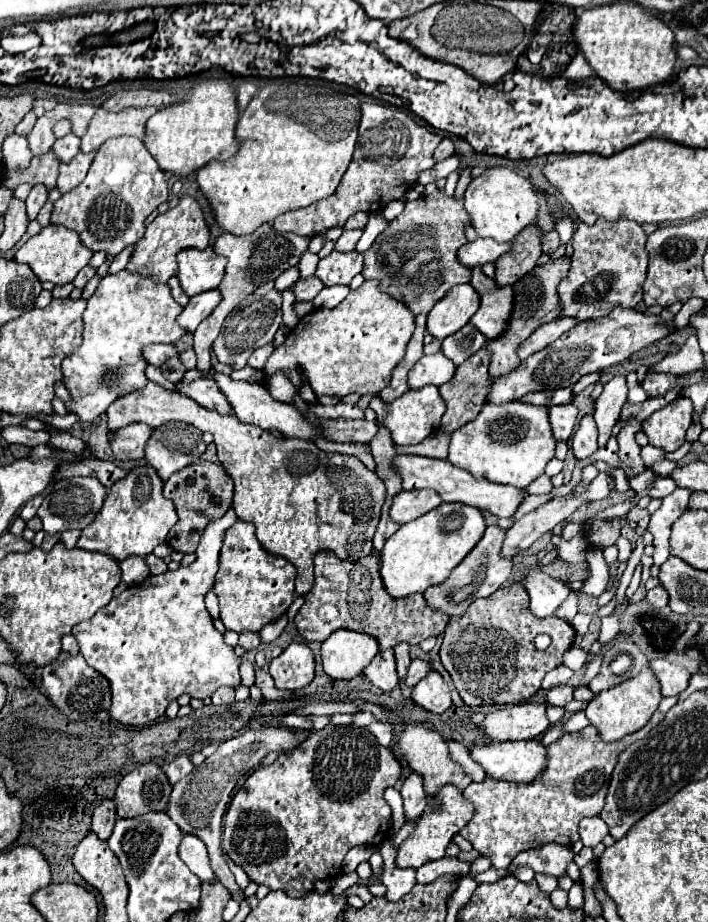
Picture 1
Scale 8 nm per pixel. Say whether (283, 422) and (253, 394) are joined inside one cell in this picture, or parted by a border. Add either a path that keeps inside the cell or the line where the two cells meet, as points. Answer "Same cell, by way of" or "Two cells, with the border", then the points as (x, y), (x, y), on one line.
Same cell, by way of (269, 407)

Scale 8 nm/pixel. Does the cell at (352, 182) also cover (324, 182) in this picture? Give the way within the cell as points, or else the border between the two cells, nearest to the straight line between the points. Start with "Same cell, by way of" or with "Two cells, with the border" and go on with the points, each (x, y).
Two cells, with the border (272, 223), (279, 215), (287, 211), (308, 207), (311, 203), (326, 199), (335, 193), (343, 175), (351, 164), (358, 131)

